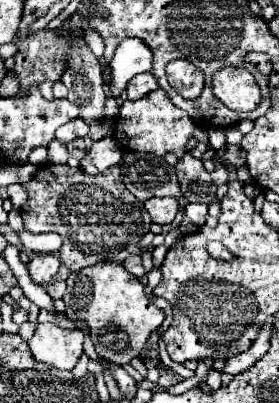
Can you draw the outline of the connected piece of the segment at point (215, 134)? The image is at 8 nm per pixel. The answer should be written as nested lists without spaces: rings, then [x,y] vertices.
[[[209,129],[209,145],[215,151],[221,151],[225,145],[225,129]]]

